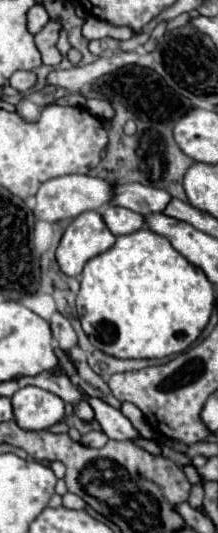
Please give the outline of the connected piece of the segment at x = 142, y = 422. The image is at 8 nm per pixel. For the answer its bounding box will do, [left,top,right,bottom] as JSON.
[120,402,152,438]

